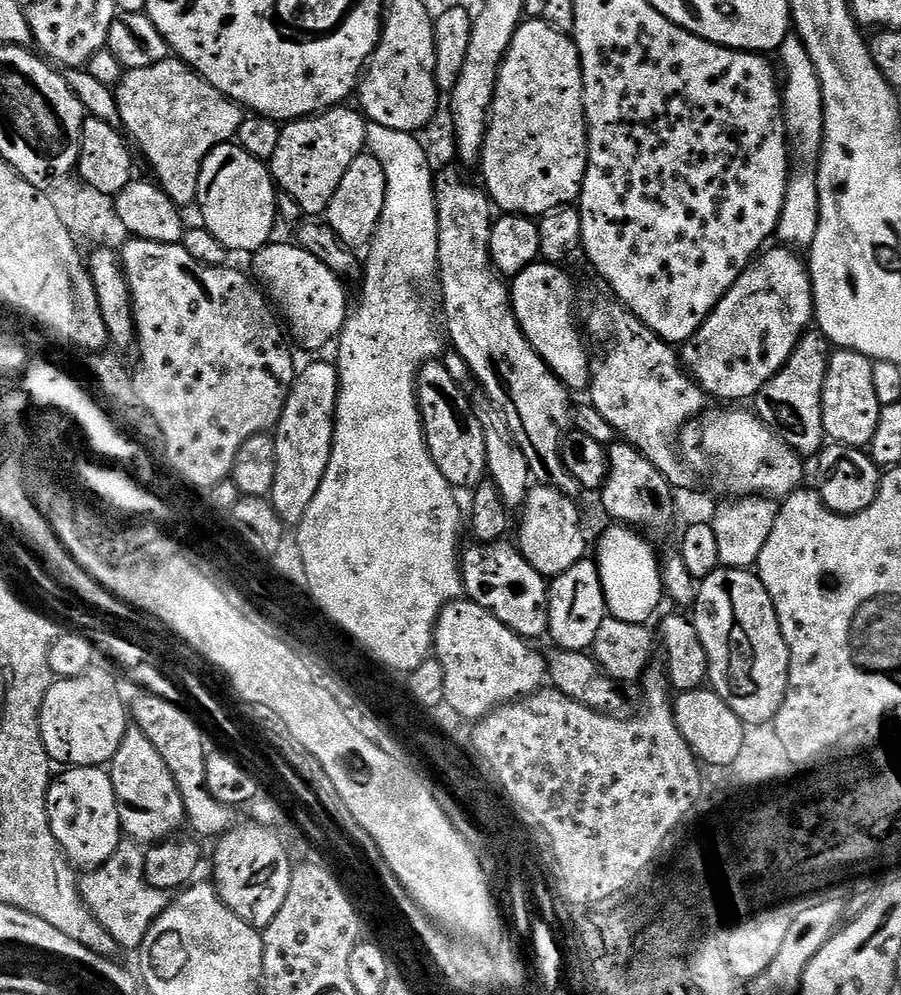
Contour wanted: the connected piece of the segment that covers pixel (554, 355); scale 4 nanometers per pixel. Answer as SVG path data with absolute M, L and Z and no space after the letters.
M537 262L511 277L512 309L522 334L569 390L587 389L590 384L590 355L576 329L576 288L563 267Z

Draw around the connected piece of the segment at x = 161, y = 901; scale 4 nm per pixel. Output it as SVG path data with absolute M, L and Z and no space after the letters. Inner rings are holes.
M122 840L118 850L111 855L111 858L102 867L83 873L78 880L80 897L84 900L87 908L98 918L98 922L102 923L107 933L114 938L117 947L121 949L126 948L132 950L132 952L139 949L141 942L145 940L150 926L169 907L172 901L171 893L160 891L145 881L144 853L145 851L139 843Z

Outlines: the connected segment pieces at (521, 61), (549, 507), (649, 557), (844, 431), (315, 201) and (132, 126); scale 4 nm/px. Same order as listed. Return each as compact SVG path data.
M528 18L521 23L496 73L496 89L488 112L488 133L479 167L484 168L483 187L501 213L539 218L555 208L579 201L588 169L588 123L584 117L580 55L572 36L554 30L542 18Z
M547 486L529 487L528 497L520 516L520 541L518 547L521 554L545 578L554 578L578 561L585 559L588 544L580 533L580 512L571 495L559 492L557 488Z
M628 526L608 527L612 528L606 529L605 532L601 534L600 545L597 546L596 553L594 553L594 559L596 561L596 565L598 566L598 570L600 571L600 581L602 582L602 590L604 591L604 597L606 598L606 606L608 607L608 616L614 619L618 619L621 622L630 622L647 625L650 621L648 619L650 619L652 616L652 611L654 611L660 603L665 603L666 600L664 594L664 583L662 582L662 578L660 577L662 571L661 557L656 557L656 552L654 549L652 549L651 542L647 540L647 538L649 539L647 535L641 534L639 531L633 530L631 527Z
M849 348L833 351L828 358L826 386L822 386L822 422L829 441L867 449L878 427L881 410L874 390L874 361Z
M348 107L328 108L317 116L306 116L303 120L293 120L281 127L278 150L274 150L270 161L272 179L280 192L290 194L290 198L298 202L305 217L320 218L327 213L330 198L334 198L334 190L338 190L338 182L342 182L346 170L350 170L350 162L354 162L354 158L358 158L360 153L365 151L368 124L355 107L354 109Z
M169 58L145 69L130 69L121 75L115 95L123 131L144 151L146 159L156 171L155 179L168 197L178 206L196 204L198 178L204 160L219 144L236 140L236 131L242 126L246 112L229 96L224 96L210 82L206 82L194 69L179 58Z

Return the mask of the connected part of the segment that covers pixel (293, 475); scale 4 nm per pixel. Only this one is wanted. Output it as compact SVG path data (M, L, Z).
M316 360L299 369L286 398L282 418L276 423L274 435L278 450L278 470L274 470L274 486L270 499L278 518L286 526L295 526L302 522L322 478L326 466L330 466L330 454L336 429L336 407L340 393L340 372L335 363Z

